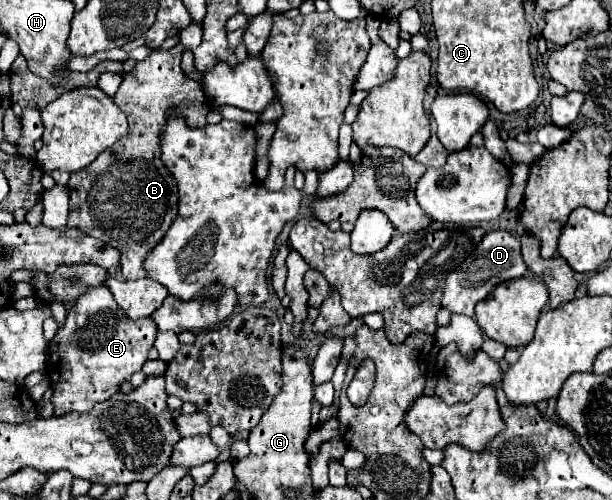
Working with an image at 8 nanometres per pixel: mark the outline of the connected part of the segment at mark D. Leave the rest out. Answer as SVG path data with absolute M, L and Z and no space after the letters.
M488 232L476 250L446 278L444 294L442 294L442 308L450 310L452 314L466 314L474 316L474 306L484 300L498 284L522 278L528 274L528 266L520 254L520 242L510 232Z

